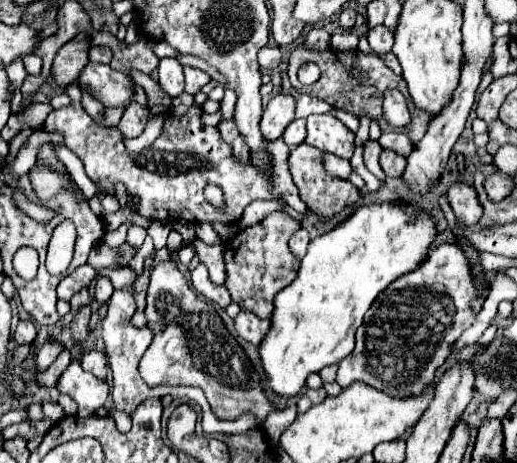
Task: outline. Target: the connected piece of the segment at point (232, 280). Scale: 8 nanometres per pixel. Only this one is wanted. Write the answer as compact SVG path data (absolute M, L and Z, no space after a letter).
M272 212L262 222L240 230L226 242L226 288L240 310L252 312L258 318L272 318L274 296L296 278L300 268L300 260L288 250L288 240L298 228L300 222L290 218L286 212Z

